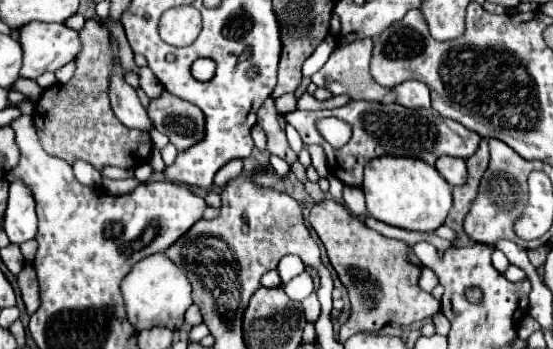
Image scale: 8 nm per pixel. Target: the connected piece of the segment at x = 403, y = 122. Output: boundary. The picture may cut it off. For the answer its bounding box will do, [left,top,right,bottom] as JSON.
[284,99,482,187]

